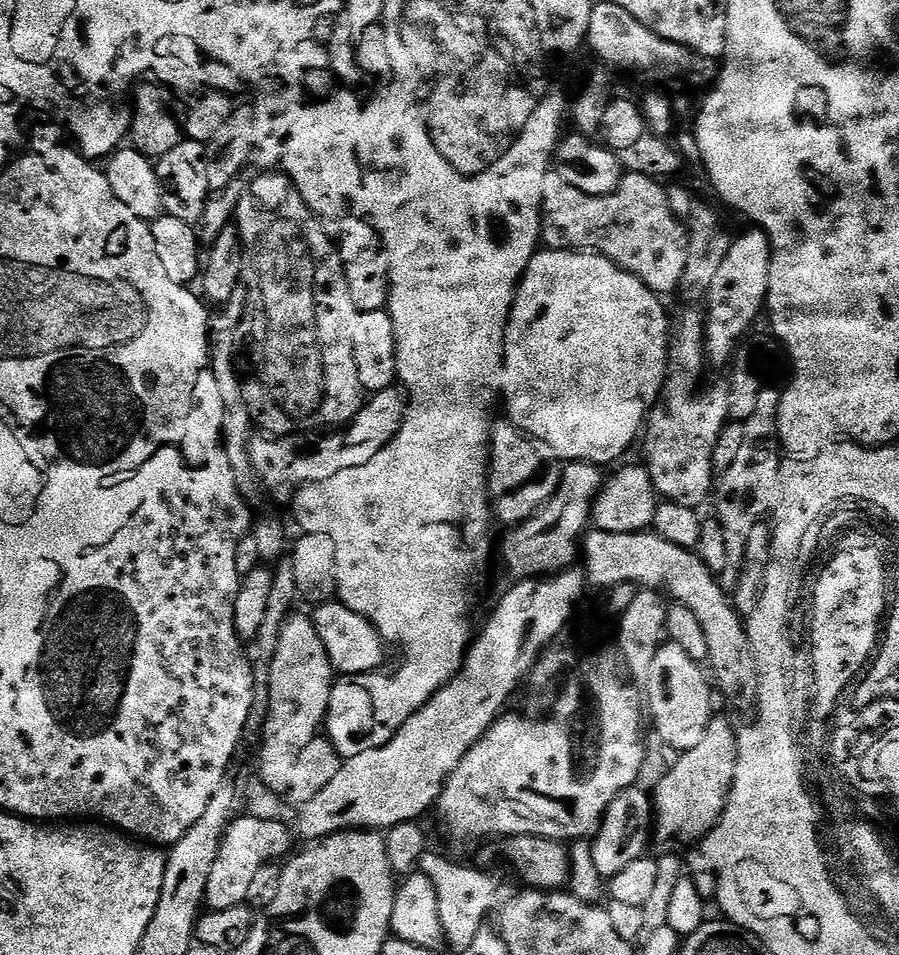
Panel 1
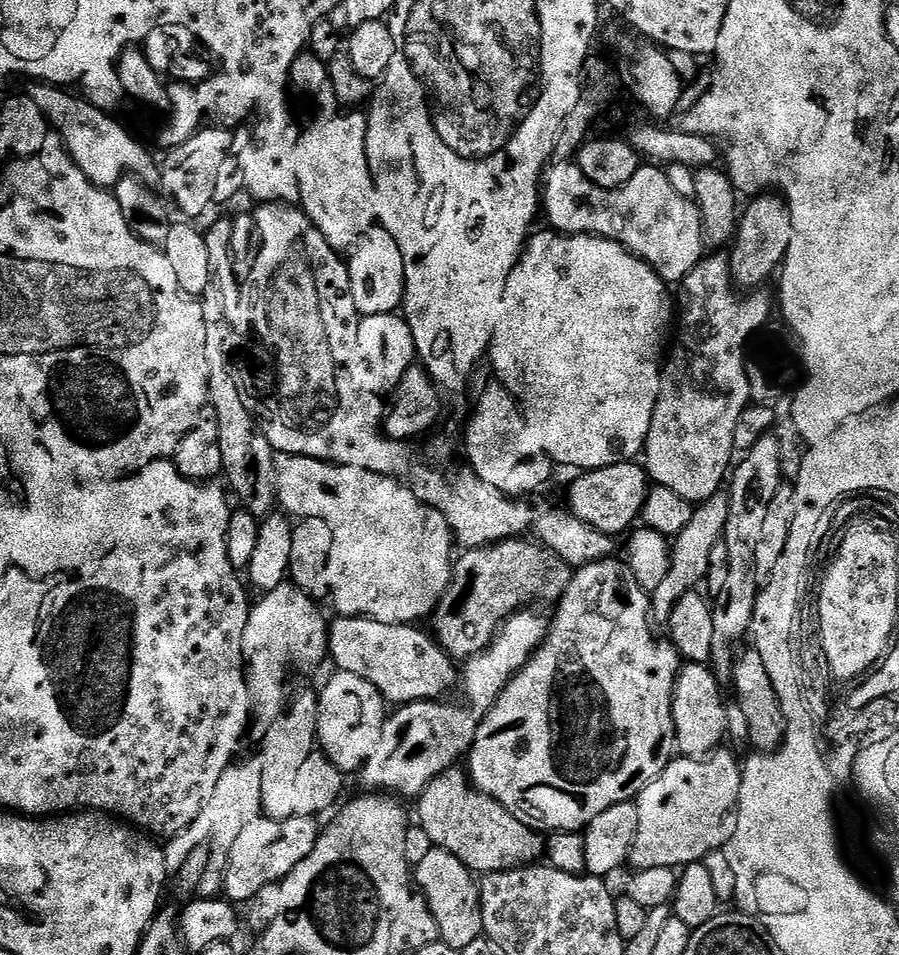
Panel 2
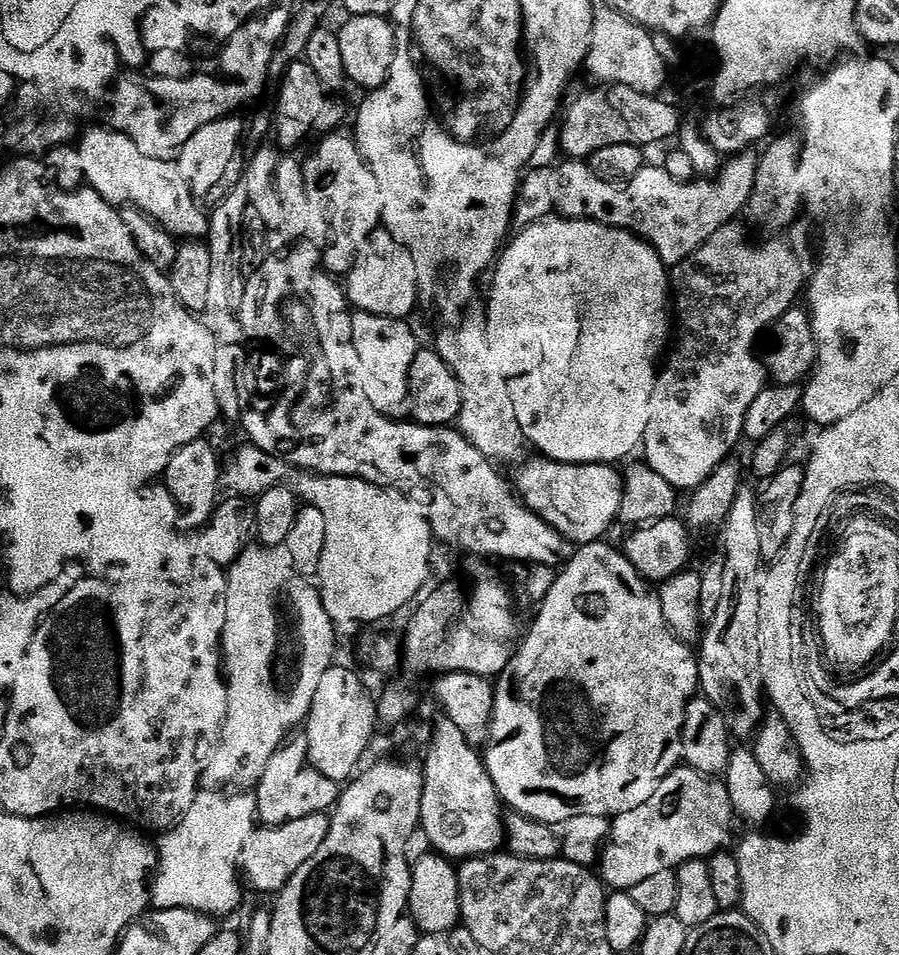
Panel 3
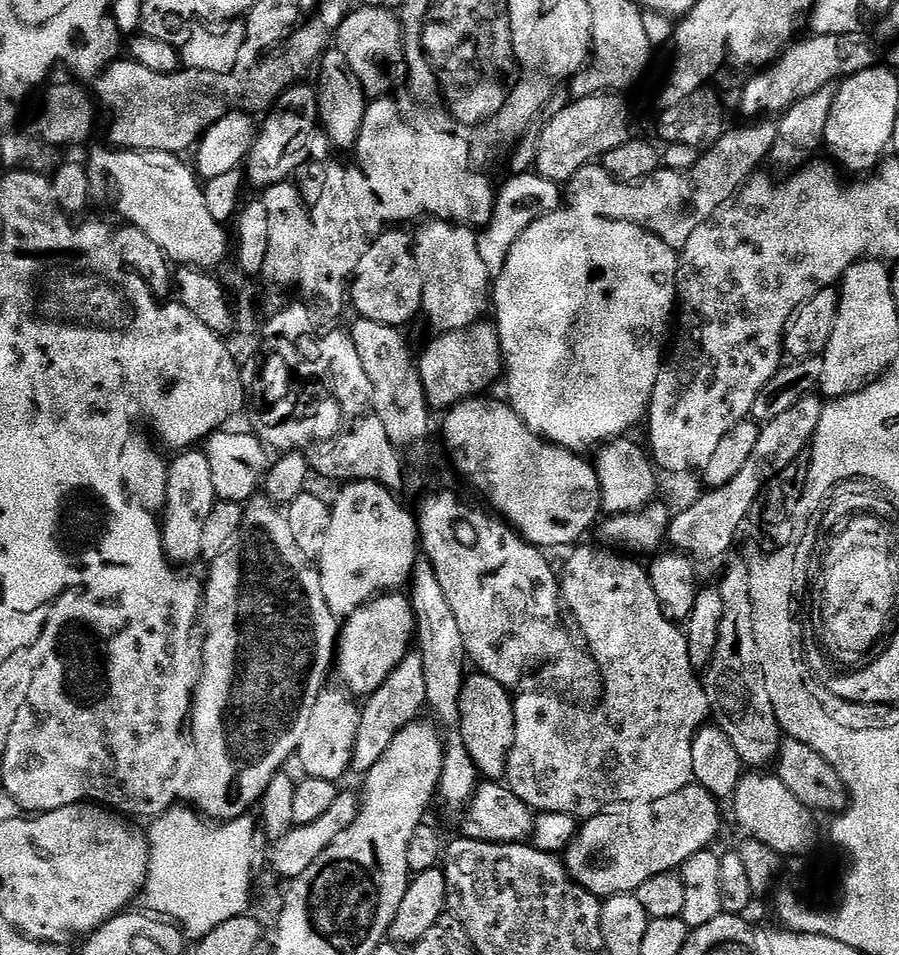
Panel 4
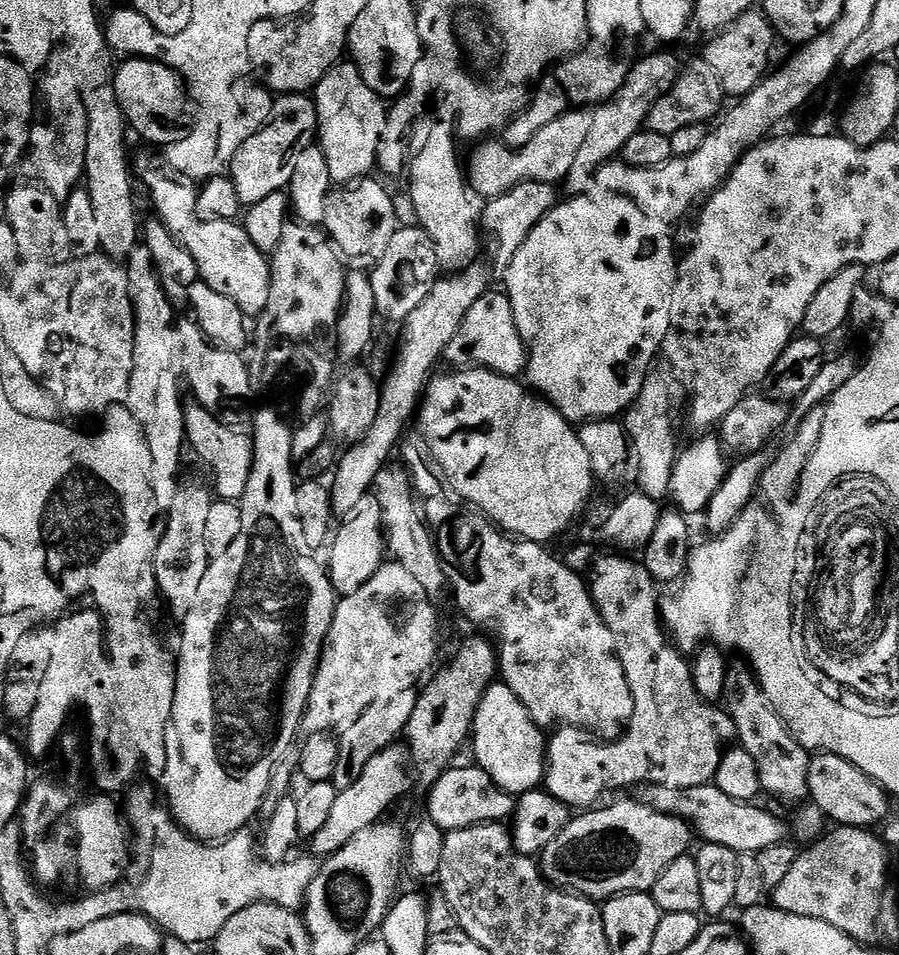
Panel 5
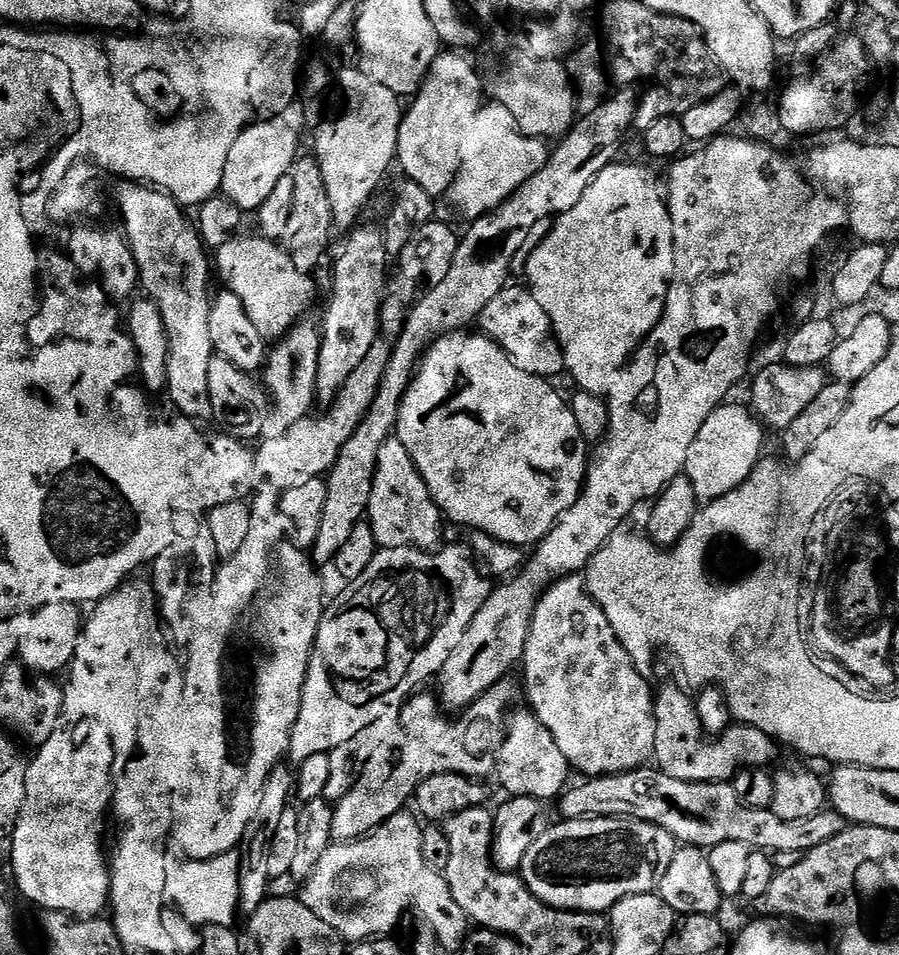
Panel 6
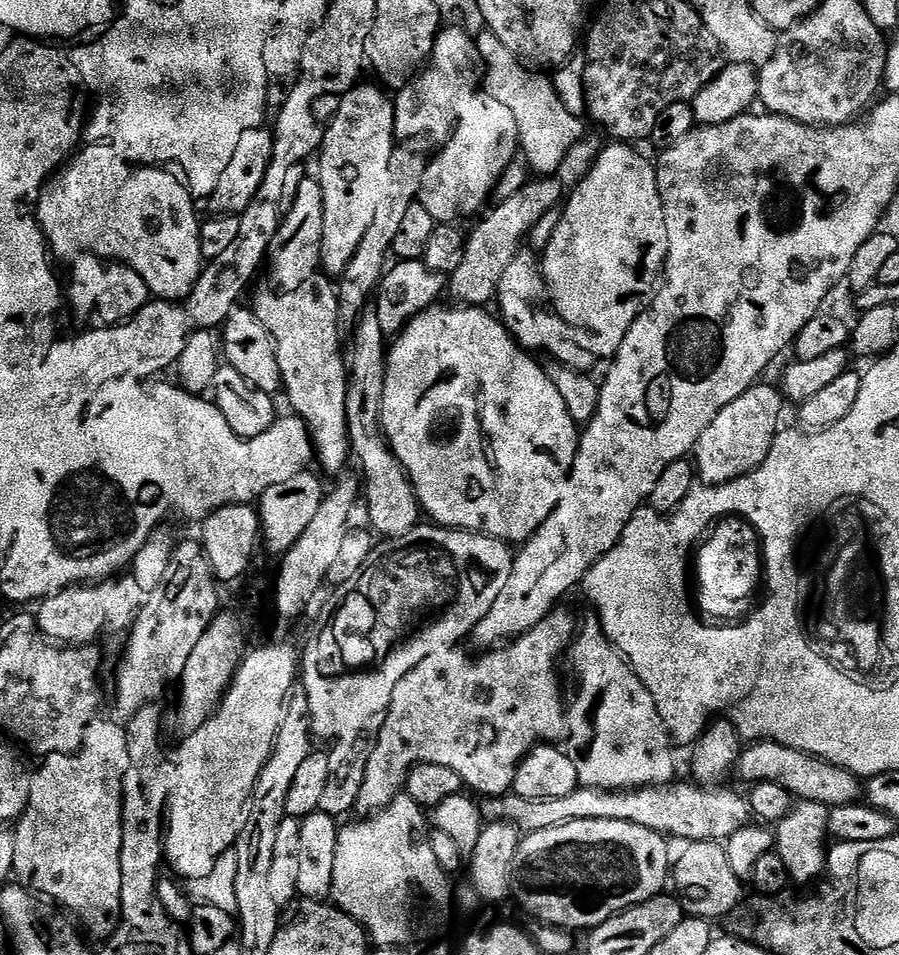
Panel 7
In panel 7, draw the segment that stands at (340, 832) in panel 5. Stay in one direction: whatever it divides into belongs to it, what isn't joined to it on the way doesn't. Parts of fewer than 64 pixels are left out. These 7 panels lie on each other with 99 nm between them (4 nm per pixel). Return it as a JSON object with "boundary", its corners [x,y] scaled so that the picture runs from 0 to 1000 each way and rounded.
{"boundary":[[[615,639],[610,645],[603,647],[587,662],[583,662],[580,666],[573,667],[568,672],[562,673],[560,676],[548,677],[539,687],[519,687],[515,683],[515,677],[504,676],[487,681],[487,685],[478,685],[478,689],[474,689],[474,693],[465,693],[465,697],[461,697],[461,702],[456,702],[456,706],[452,706],[452,710],[447,710],[447,714],[443,714],[443,718],[438,718],[438,731],[434,731],[434,739],[425,751],[427,759],[423,762],[423,768],[418,771],[418,779],[413,780],[409,797],[407,798],[407,810],[403,819],[403,825],[398,827],[398,838],[396,840],[395,849],[400,852],[413,852],[423,849],[432,839],[444,832],[447,827],[447,819],[453,818],[455,808],[465,800],[487,800],[496,802],[501,806],[505,806],[512,812],[513,818],[517,822],[521,821],[526,825],[526,830],[536,829],[539,835],[551,836],[560,834],[566,828],[574,814],[576,802],[582,798],[587,788],[593,783],[606,778],[618,777],[625,771],[625,763],[630,758],[630,729],[623,726],[623,708],[618,705],[618,694],[625,691],[631,684],[637,669],[638,663],[642,661],[642,650],[636,650],[636,645],[632,641],[623,641],[624,639]]]}

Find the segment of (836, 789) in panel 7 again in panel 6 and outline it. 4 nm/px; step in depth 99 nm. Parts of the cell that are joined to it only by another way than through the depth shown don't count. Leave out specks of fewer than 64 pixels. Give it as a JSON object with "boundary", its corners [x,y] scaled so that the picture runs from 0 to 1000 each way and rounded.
{"boundary":[[[743,716],[735,725],[733,721],[727,729],[730,737],[730,786],[727,796],[733,807],[745,810],[745,815],[759,815],[765,819],[800,821],[818,817],[820,810],[828,804],[854,804],[864,799],[864,797],[862,798],[863,783],[865,784],[864,776],[833,758],[815,757],[814,761],[809,762],[801,771],[790,773],[776,752],[771,730],[769,728],[765,730],[764,727],[766,728],[766,726],[760,719],[758,720],[751,720],[750,717]]]}

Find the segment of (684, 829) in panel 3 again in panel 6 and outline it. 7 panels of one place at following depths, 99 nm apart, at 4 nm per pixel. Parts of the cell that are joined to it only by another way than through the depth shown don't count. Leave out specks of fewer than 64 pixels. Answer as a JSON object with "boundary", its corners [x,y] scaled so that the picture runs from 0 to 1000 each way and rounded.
{"boundary":[[[671,854],[664,859],[627,859],[622,862],[623,863],[615,862],[611,865],[590,886],[590,890],[585,890],[585,898],[581,898],[576,916],[585,929],[588,930],[604,947],[610,947],[613,951],[626,951],[628,955],[661,955],[672,957],[681,952],[684,947],[692,945],[692,940],[719,936],[720,934],[729,935],[734,929],[741,911],[745,911],[745,903],[750,898],[754,887],[754,881],[751,875],[747,875],[744,871],[736,869],[732,865],[727,865],[723,861],[714,861],[713,859]]]}

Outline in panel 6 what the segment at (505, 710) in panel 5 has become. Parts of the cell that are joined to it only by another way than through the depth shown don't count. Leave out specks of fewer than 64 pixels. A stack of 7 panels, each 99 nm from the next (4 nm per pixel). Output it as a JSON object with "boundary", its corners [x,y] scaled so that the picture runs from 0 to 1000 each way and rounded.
{"boundary":[[[571,745],[564,755],[561,776],[552,790],[551,812],[556,813],[556,821],[565,828],[566,835],[588,834],[606,840],[617,839],[634,821],[632,795],[630,790],[625,790],[625,785],[621,785],[616,769],[612,769],[612,764],[603,760],[603,756],[592,745],[582,745]]]}

